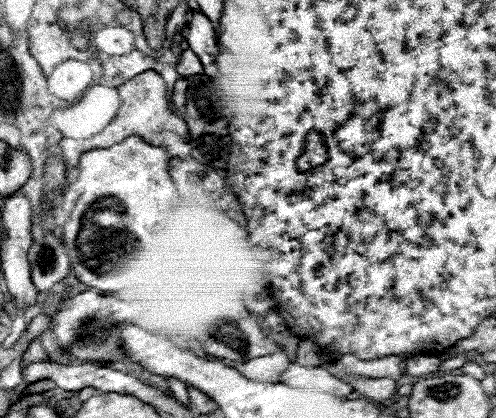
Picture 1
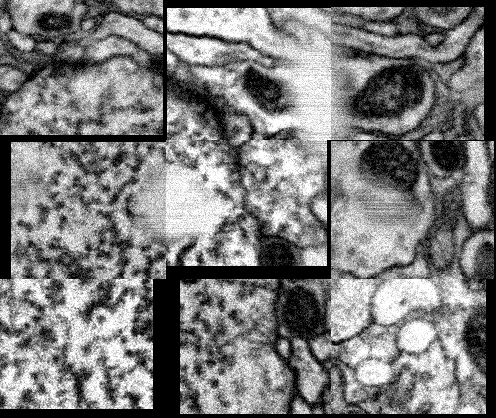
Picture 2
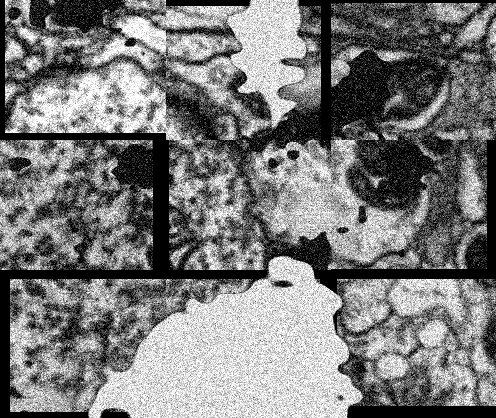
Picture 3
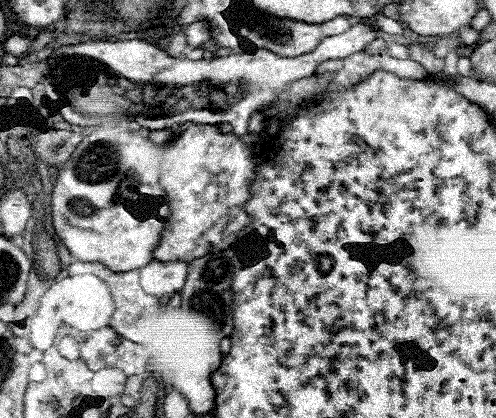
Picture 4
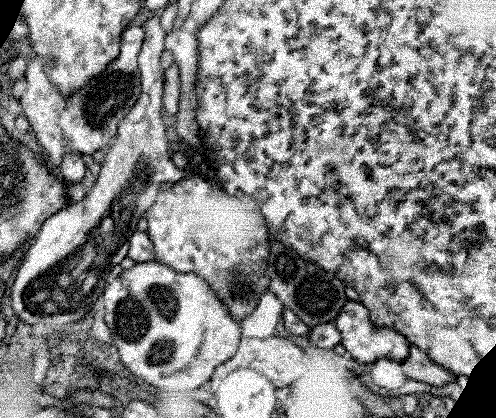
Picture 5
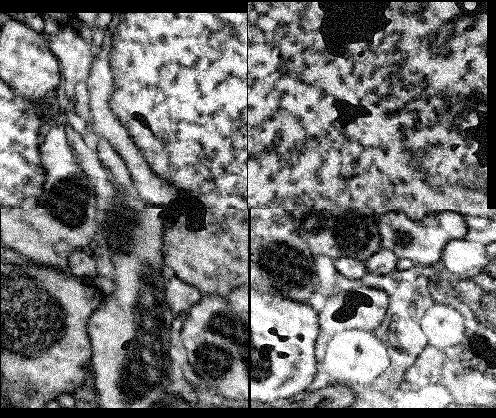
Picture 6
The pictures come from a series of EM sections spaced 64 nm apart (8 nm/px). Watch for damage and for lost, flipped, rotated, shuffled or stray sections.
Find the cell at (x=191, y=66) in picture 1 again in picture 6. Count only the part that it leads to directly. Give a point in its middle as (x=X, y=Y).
(x=380, y=264)

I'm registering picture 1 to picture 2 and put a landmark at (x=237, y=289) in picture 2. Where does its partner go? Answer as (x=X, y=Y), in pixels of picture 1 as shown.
(x=271, y=125)

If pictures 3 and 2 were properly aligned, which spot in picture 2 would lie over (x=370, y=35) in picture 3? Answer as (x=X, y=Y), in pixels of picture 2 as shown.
(x=359, y=38)

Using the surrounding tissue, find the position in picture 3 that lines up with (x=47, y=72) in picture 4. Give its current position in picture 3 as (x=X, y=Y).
(x=447, y=75)

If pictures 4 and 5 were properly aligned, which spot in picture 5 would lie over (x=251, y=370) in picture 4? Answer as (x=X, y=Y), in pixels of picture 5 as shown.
(x=389, y=286)

